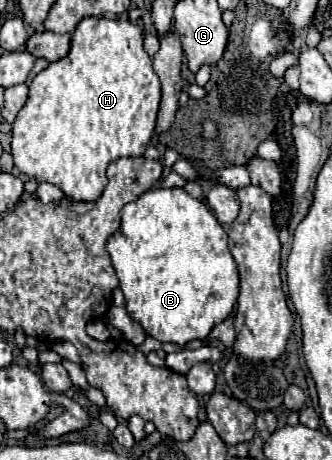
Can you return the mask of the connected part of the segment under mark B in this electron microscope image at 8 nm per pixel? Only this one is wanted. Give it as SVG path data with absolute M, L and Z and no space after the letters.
M153 188L153 190L147 190L141 198L137 198L135 202L129 202L123 206L121 210L121 228L107 240L107 252L111 254L111 262L113 262L113 268L117 272L117 278L119 278L119 288L125 296L125 310L127 314L137 320L143 330L157 338L159 342L171 342L171 344L179 344L179 346L185 346L189 340L205 340L207 334L213 330L213 326L221 324L233 310L235 302L237 302L237 296L239 296L239 270L237 270L237 264L229 252L229 246L227 246L227 234L223 230L223 224L209 212L209 208L191 198L183 188Z

